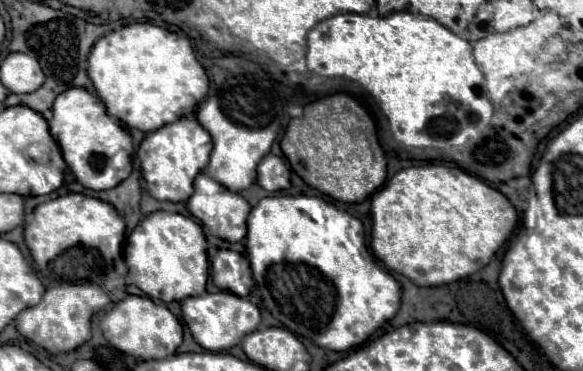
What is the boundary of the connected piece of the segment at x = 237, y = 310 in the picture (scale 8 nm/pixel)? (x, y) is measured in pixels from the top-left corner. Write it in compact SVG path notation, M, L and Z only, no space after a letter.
M207 292L195 298L185 298L181 302L181 312L183 312L185 324L193 334L193 340L209 352L221 352L241 344L243 336L249 332L255 332L257 326L261 324L259 308L249 300L243 300L231 292L215 292L215 294Z

